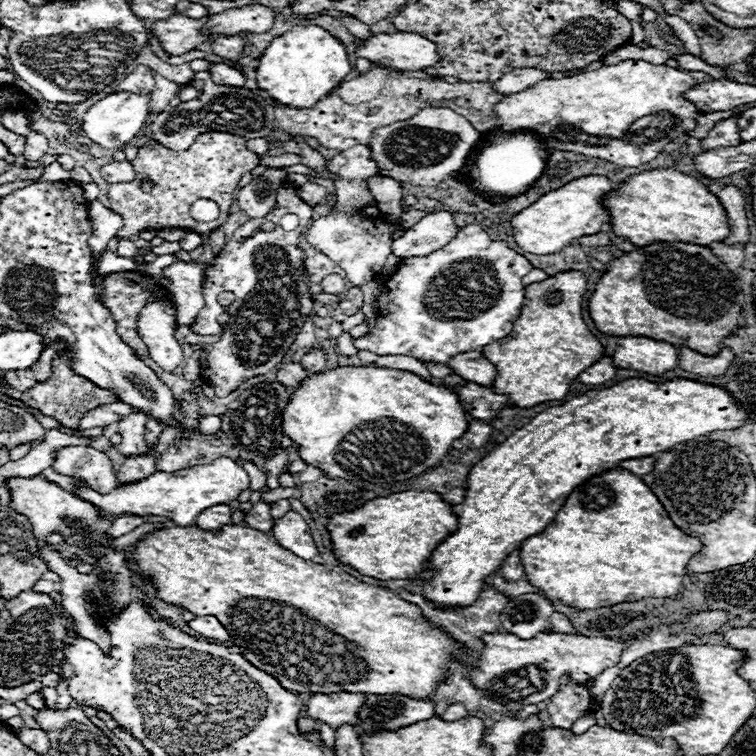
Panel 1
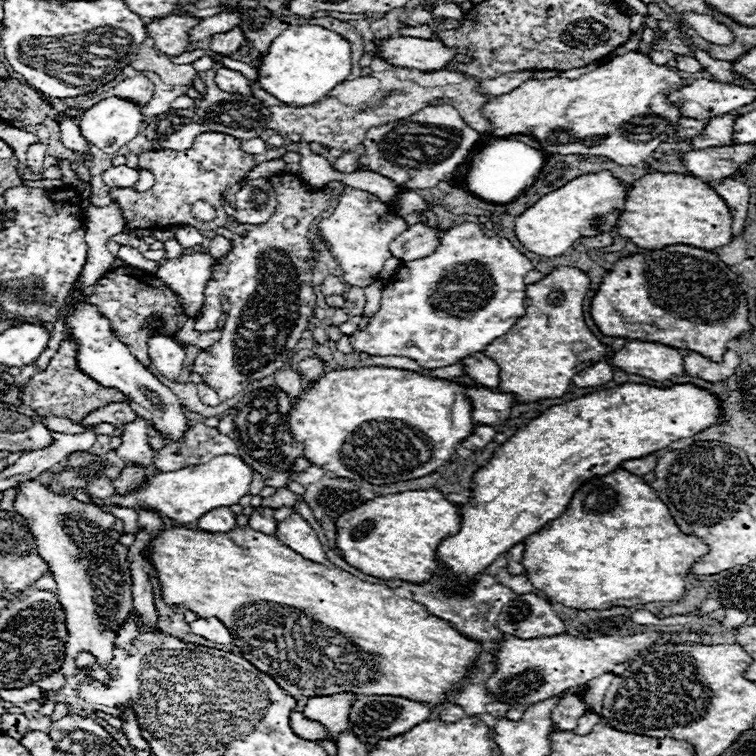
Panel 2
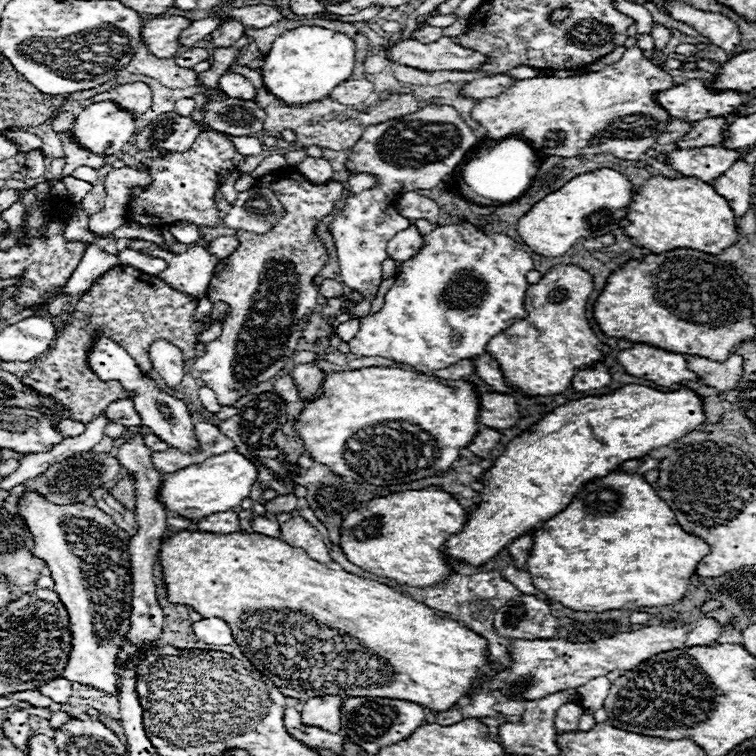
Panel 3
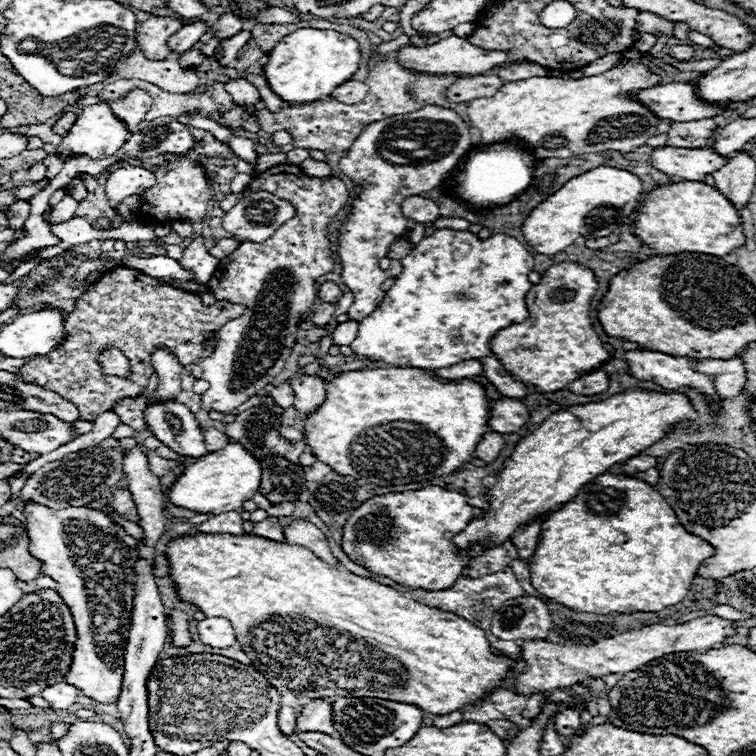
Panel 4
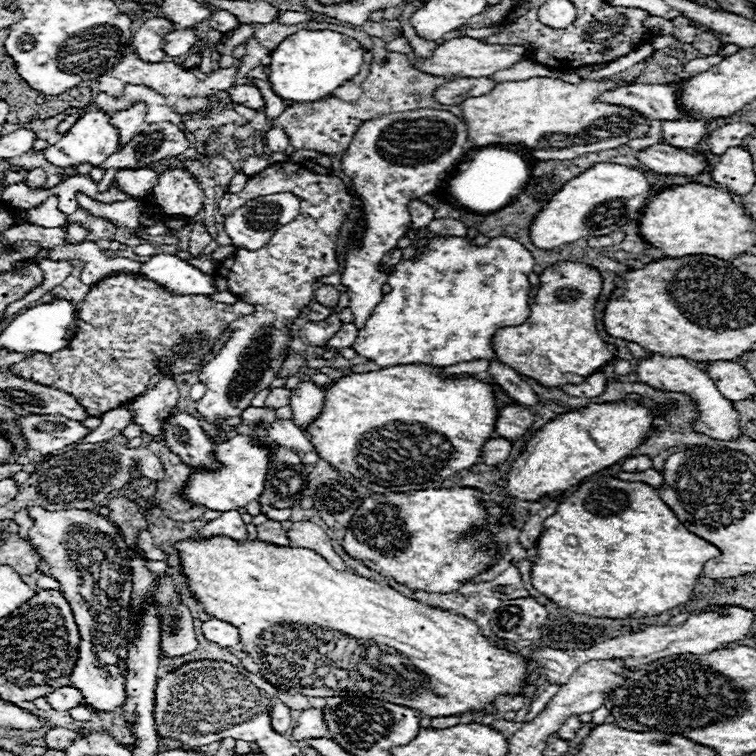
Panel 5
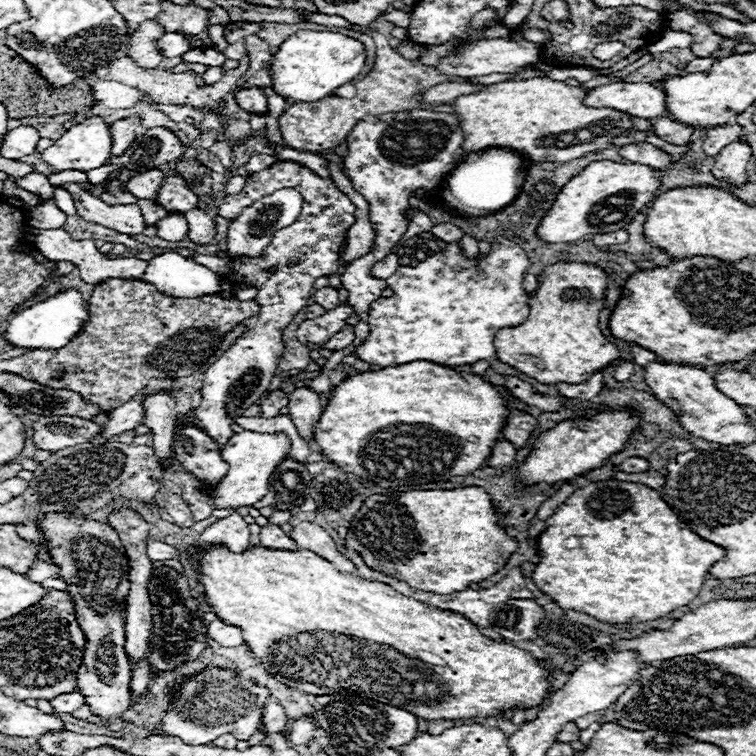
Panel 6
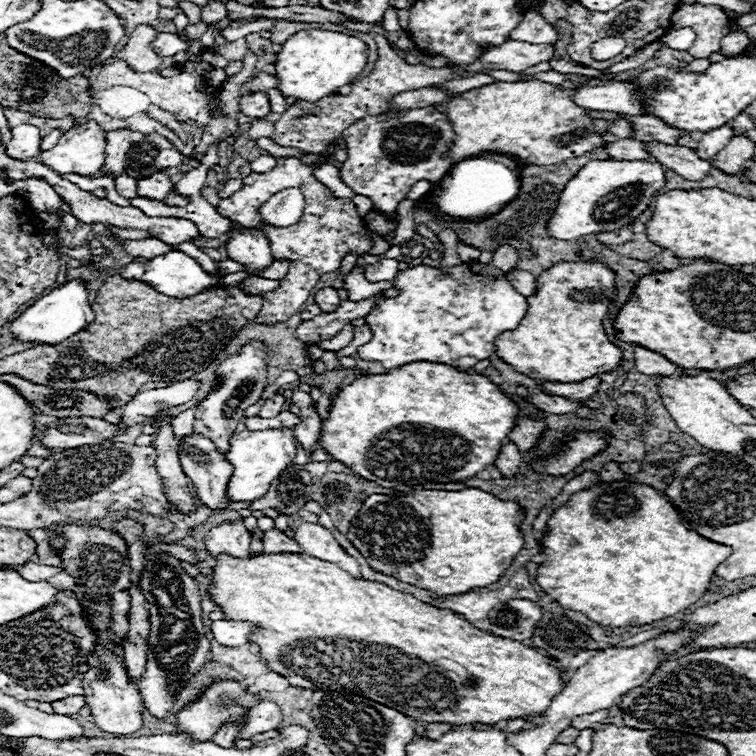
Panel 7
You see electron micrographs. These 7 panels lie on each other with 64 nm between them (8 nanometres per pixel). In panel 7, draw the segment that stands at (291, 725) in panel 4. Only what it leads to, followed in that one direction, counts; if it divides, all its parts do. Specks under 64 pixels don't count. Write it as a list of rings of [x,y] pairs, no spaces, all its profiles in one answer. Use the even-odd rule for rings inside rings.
[[[260,702],[248,712],[246,724],[242,728],[242,736],[236,736],[236,740],[250,738],[254,734],[262,734],[268,730],[280,730],[280,722],[282,722],[282,712],[280,712],[278,704]]]

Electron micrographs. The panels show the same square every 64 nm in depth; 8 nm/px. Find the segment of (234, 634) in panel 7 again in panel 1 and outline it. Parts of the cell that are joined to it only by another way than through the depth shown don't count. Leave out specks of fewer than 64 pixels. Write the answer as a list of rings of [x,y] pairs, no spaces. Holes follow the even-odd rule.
[[[196,616],[192,622],[188,622],[188,626],[198,632],[200,636],[218,640],[218,642],[226,642],[230,640],[230,634],[226,632],[226,628],[214,618],[214,616]]]

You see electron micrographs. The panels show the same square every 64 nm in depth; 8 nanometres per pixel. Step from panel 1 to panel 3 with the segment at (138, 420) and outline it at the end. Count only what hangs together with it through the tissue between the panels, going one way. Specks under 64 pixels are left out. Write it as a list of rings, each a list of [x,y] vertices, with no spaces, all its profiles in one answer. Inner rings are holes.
[[[136,432],[134,436],[126,438],[126,444],[122,444],[118,448],[116,458],[120,460],[120,464],[134,474],[136,478],[136,522],[138,522],[138,534],[134,534],[130,538],[128,550],[130,550],[130,574],[132,574],[132,616],[130,616],[130,640],[132,642],[142,642],[142,640],[158,640],[162,634],[162,624],[164,624],[164,614],[162,608],[158,606],[156,600],[156,584],[154,584],[154,576],[152,576],[152,568],[158,556],[158,548],[160,548],[160,540],[166,534],[166,518],[168,512],[164,508],[164,504],[160,504],[156,500],[156,492],[160,488],[160,472],[154,468],[152,464],[152,450],[144,446],[144,436],[140,432]]]

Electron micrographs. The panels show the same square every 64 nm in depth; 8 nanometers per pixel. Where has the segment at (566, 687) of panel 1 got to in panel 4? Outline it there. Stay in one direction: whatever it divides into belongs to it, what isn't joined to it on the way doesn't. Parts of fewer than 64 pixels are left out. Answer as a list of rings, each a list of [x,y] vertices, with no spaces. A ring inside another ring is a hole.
[[[566,708],[560,714],[556,714],[556,730],[560,736],[572,736],[580,728],[580,710],[578,708]]]

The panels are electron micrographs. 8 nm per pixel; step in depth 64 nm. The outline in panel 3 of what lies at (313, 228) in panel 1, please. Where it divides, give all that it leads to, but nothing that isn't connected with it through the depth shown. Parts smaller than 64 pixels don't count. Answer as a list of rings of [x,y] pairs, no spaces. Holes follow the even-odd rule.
[[[426,106],[414,114],[408,114],[404,118],[396,118],[396,120],[388,120],[376,126],[368,126],[368,130],[364,130],[360,142],[356,142],[356,146],[352,148],[352,152],[346,158],[346,168],[348,172],[370,172],[376,174],[380,180],[378,188],[372,190],[364,190],[360,194],[350,194],[344,200],[344,208],[332,218],[328,230],[334,238],[336,244],[336,254],[338,254],[338,262],[340,262],[340,270],[342,270],[342,282],[346,286],[350,286],[352,290],[358,290],[364,294],[364,302],[358,304],[352,314],[356,318],[368,316],[370,314],[370,302],[372,296],[378,292],[378,286],[382,282],[382,262],[388,256],[386,252],[386,244],[400,232],[406,230],[410,226],[408,218],[400,216],[396,210],[396,200],[410,190],[430,190],[436,184],[440,184],[448,174],[454,172],[454,168],[464,160],[466,152],[478,142],[474,130],[460,118],[460,114],[452,108],[452,106]]]

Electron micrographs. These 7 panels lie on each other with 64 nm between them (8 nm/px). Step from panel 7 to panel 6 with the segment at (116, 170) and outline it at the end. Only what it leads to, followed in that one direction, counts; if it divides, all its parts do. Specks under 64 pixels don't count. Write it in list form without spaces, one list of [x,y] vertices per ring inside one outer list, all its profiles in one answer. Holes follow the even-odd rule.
[[[134,114],[134,116],[128,116],[128,118],[120,118],[112,124],[112,156],[118,156],[122,154],[130,144],[132,140],[136,138],[136,132],[138,132],[138,122],[140,118]]]

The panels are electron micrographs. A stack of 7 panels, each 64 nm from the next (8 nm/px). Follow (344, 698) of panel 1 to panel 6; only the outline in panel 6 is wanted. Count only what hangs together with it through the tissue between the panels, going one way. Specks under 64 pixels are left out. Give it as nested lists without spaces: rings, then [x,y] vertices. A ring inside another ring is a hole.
[[[304,716],[292,724],[290,742],[292,744],[308,744],[312,738],[316,738],[316,734],[318,734],[318,724],[312,718]]]

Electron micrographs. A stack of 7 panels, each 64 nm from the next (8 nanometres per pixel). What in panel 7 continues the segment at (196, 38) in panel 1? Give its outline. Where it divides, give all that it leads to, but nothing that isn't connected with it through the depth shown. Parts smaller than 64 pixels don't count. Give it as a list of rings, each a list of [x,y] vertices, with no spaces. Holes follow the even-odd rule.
[[[140,24],[136,30],[130,34],[126,46],[118,52],[122,60],[126,60],[136,72],[152,72],[162,64],[162,58],[152,50],[152,42],[158,36],[158,30]]]

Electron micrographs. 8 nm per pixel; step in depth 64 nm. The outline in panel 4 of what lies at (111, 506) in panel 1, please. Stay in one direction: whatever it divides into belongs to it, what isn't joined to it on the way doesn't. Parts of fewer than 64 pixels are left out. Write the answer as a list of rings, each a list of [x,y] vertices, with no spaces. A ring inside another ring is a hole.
[[[230,442],[224,450],[202,456],[198,462],[188,464],[184,472],[170,486],[168,500],[174,506],[194,510],[198,514],[222,514],[240,510],[260,488],[262,468],[254,456],[250,456],[238,442]]]

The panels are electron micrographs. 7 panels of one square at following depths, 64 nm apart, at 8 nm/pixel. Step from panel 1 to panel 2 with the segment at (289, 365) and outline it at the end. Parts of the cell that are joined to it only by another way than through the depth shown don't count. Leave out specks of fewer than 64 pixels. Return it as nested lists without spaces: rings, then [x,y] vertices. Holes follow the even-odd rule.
[[[284,368],[284,370],[276,372],[276,386],[280,386],[280,390],[284,390],[290,398],[300,396],[302,384],[304,384],[302,382],[302,376],[294,368]]]

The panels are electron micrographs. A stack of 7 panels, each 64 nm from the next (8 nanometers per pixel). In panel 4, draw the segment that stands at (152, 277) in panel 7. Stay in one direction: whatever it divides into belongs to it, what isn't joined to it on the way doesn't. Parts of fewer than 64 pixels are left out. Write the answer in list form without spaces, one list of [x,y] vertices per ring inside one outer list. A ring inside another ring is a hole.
[[[126,256],[122,260],[124,266],[128,268],[136,268],[148,276],[160,278],[162,282],[168,282],[168,278],[178,278],[178,280],[190,280],[192,272],[182,270],[178,260],[172,260],[168,256],[150,256],[150,258],[142,258],[142,256]]]

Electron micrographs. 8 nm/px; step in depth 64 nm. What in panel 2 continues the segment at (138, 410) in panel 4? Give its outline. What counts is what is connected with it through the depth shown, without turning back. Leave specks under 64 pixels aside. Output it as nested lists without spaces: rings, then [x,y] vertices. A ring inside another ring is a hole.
[[[112,402],[108,406],[102,406],[100,410],[94,410],[92,414],[88,414],[88,418],[84,418],[80,422],[80,426],[88,428],[88,426],[98,426],[98,424],[118,424],[122,426],[124,422],[132,422],[136,418],[136,414],[132,412],[128,402]]]

